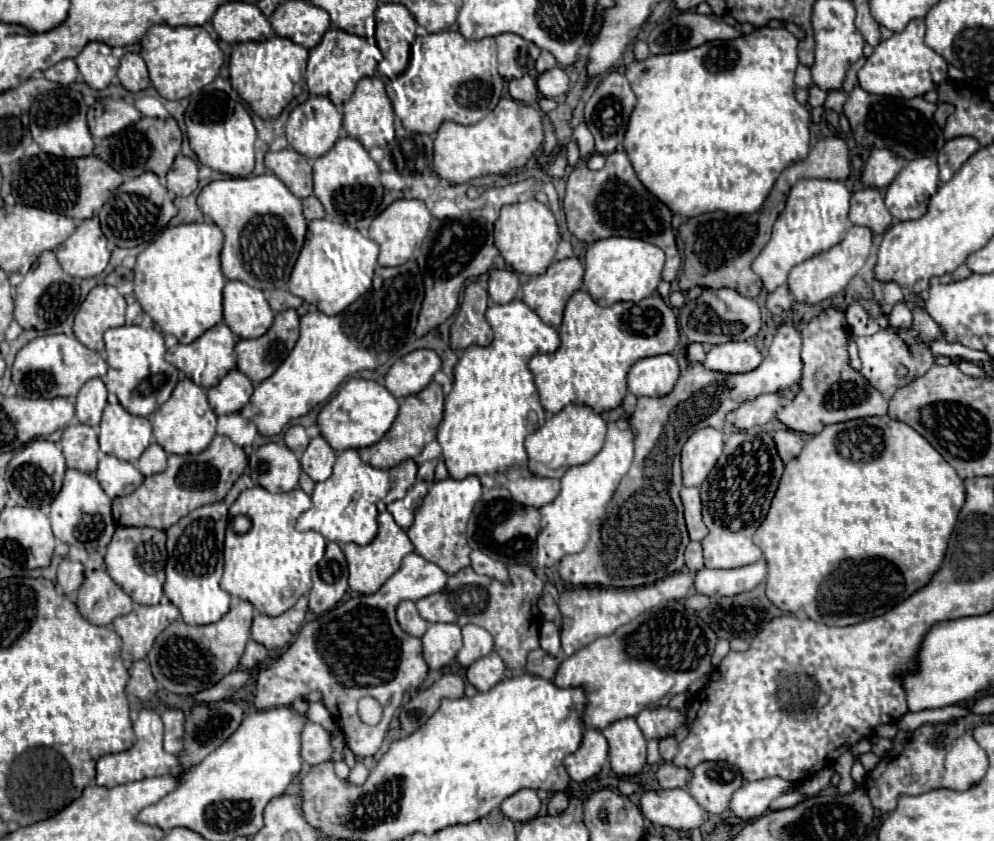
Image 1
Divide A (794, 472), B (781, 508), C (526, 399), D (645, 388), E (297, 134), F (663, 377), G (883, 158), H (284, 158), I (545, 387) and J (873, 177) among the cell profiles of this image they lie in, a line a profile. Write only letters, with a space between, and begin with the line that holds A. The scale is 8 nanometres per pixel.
A B
C
D F
E
G J
H
I

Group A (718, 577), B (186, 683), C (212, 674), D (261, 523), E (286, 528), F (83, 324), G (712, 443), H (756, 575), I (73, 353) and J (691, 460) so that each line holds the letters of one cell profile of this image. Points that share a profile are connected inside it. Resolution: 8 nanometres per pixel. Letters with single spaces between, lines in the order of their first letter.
A H
B C
D E
F
G J
I

